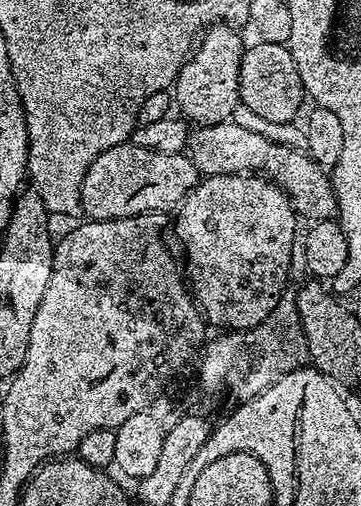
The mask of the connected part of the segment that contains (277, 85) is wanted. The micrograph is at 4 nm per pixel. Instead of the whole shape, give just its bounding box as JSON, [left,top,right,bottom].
[239,40,305,125]

